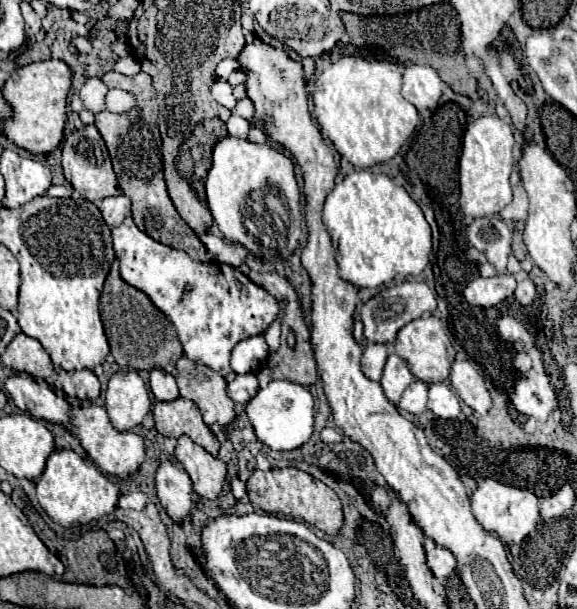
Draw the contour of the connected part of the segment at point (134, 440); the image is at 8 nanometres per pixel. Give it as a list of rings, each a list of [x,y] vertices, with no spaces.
[[[87,406],[87,408],[73,408],[73,426],[71,432],[79,438],[85,452],[91,456],[91,460],[97,464],[99,470],[119,478],[125,482],[125,476],[137,474],[141,462],[145,460],[145,444],[143,438],[135,432],[119,432],[109,422],[107,410],[101,406]]]

